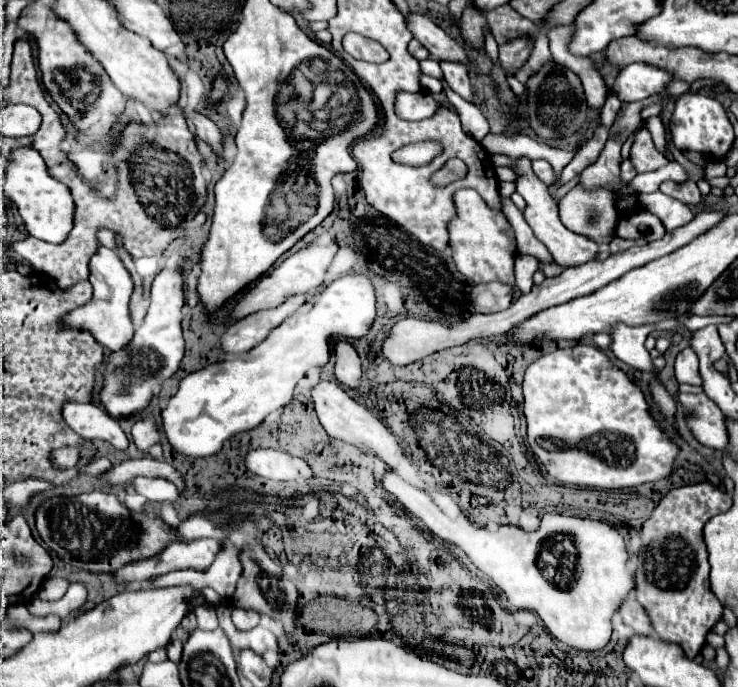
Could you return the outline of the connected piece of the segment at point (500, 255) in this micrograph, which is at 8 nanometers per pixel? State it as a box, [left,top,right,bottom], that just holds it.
[450,189,516,283]

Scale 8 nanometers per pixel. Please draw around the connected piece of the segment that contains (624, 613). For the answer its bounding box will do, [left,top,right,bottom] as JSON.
[618,595,652,635]

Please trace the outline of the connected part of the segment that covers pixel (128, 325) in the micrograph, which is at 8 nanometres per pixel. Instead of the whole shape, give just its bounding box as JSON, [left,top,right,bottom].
[62,247,134,351]

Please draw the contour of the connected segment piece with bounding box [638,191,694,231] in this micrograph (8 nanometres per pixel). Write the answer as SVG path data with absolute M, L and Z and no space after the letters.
M656 191L656 193L640 193L638 195L638 201L640 201L640 207L654 213L662 225L666 227L666 231L672 231L672 229L678 229L686 223L690 223L694 219L692 211L688 205Z

